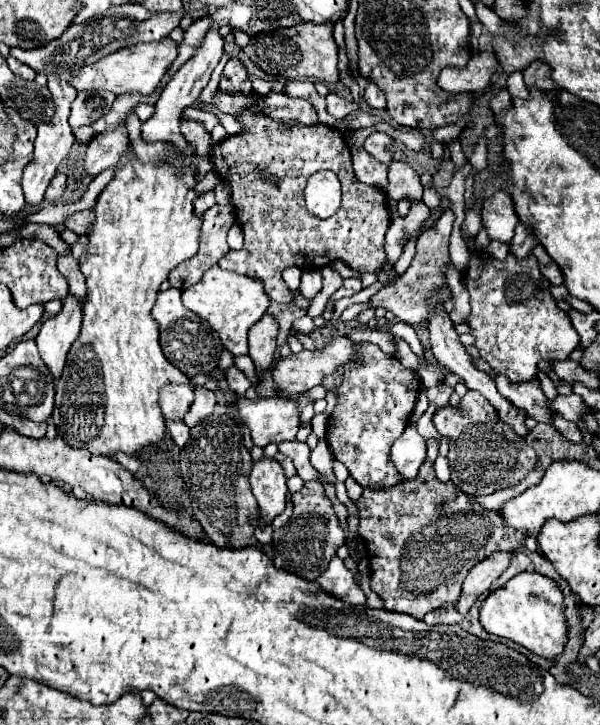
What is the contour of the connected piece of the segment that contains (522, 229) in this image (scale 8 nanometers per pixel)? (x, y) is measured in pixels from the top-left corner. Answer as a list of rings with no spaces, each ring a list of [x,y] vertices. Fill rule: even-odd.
[[[517,224],[515,228],[515,236],[511,240],[511,252],[517,256],[517,258],[525,258],[527,254],[531,254],[531,250],[537,246],[537,236],[533,234],[533,230],[529,230],[529,226],[521,226]]]

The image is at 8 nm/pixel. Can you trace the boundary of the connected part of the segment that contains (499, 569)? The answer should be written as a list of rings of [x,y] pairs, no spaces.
[[[499,552],[499,554],[491,554],[489,558],[481,560],[477,566],[473,566],[473,570],[469,572],[469,576],[463,582],[463,592],[461,598],[457,600],[457,610],[461,614],[467,614],[469,608],[489,592],[491,584],[509,568],[511,564],[511,556],[513,552]]]

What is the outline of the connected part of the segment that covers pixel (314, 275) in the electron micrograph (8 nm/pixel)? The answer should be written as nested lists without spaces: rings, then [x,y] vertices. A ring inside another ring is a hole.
[[[318,269],[304,270],[301,275],[299,290],[307,300],[313,300],[322,289],[322,276]]]

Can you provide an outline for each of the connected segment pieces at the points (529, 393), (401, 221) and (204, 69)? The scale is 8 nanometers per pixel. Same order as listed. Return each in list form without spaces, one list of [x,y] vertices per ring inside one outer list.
[[[497,374],[495,382],[497,382],[499,392],[505,398],[509,398],[509,402],[513,402],[517,408],[523,408],[529,416],[533,416],[535,420],[539,420],[543,424],[545,422],[553,424],[553,418],[557,416],[557,412],[549,408],[549,400],[543,394],[543,390],[539,388],[537,380],[513,384],[503,374]]]
[[[413,200],[407,216],[391,220],[391,226],[385,236],[385,242],[387,242],[385,252],[387,252],[389,262],[397,262],[397,258],[403,254],[409,240],[421,232],[427,218],[429,218],[429,208],[425,206],[425,202]]]
[[[209,28],[209,32],[205,34],[199,50],[195,52],[193,58],[189,58],[179,70],[177,74],[169,80],[169,84],[163,88],[157,104],[155,104],[155,114],[145,120],[141,124],[141,136],[145,142],[159,142],[159,140],[167,140],[171,138],[173,144],[181,144],[181,150],[189,150],[189,142],[185,140],[185,136],[181,134],[179,126],[181,126],[181,112],[185,108],[189,108],[191,104],[197,102],[201,90],[207,86],[209,82],[209,76],[213,72],[213,68],[219,64],[221,60],[221,54],[223,54],[223,38],[219,36],[219,30],[217,28]]]

